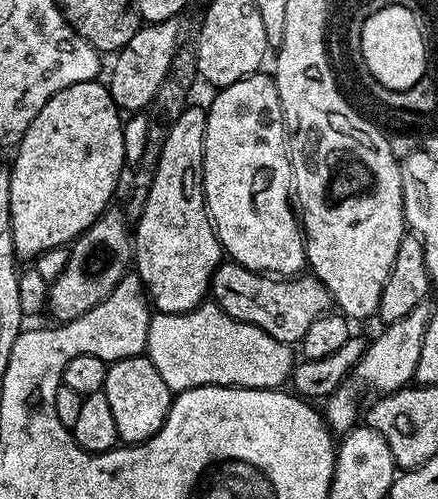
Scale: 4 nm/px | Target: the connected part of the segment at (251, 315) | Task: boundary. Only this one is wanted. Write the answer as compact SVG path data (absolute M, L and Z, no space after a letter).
M232 260L222 261L213 273L209 285L212 301L218 308L240 322L250 322L263 332L275 336L275 340L290 344L300 343L303 332L321 314L330 313L329 290L312 276L293 276L286 280L247 268Z

